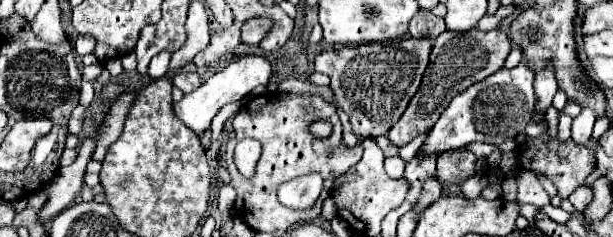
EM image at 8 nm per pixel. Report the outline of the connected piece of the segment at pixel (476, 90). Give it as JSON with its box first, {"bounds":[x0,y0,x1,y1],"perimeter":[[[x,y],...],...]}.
{"bounds":[423,61,535,153],"perimeter":[[[521,61],[513,69],[501,67],[491,77],[471,85],[463,93],[457,93],[447,109],[441,113],[435,127],[429,131],[423,143],[423,153],[443,153],[447,149],[459,149],[473,141],[481,143],[503,143],[513,139],[525,129],[535,113],[535,93],[533,93],[533,71],[527,61]]]}

